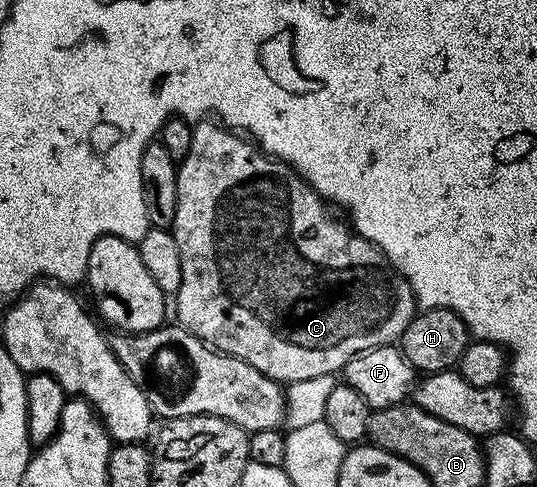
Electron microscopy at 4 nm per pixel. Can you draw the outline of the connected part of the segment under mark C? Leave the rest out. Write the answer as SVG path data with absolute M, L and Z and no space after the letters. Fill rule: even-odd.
M209 118L194 123L190 149L177 165L177 197L171 229L175 242L179 242L179 259L183 261L183 282L175 293L176 323L216 352L239 358L247 362L247 366L255 366L259 374L267 374L267 378L276 380L282 386L320 376L333 376L340 373L346 362L355 358L355 354L400 341L403 330L407 330L415 315L411 286L393 269L389 259L374 244L353 231L344 219L336 220L332 211L334 209L321 199L320 194L294 168L282 160L266 156L252 140Z

